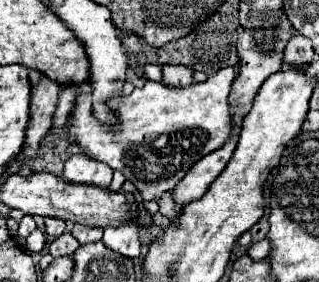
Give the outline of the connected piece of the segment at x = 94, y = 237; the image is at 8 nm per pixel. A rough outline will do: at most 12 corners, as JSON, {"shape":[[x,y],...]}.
{"shape":[[75,223],[71,233],[79,245],[101,241],[103,229]]}

